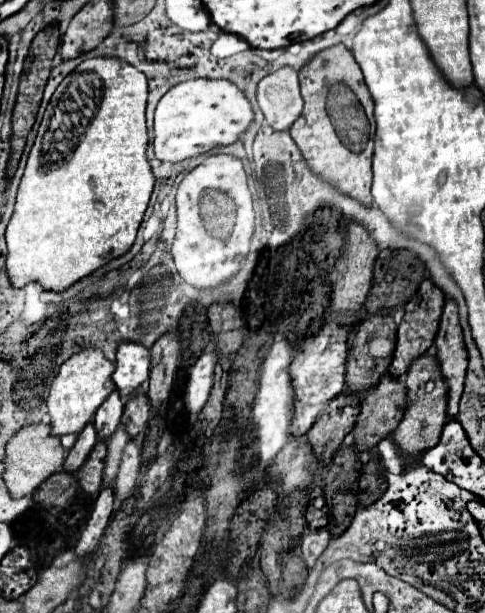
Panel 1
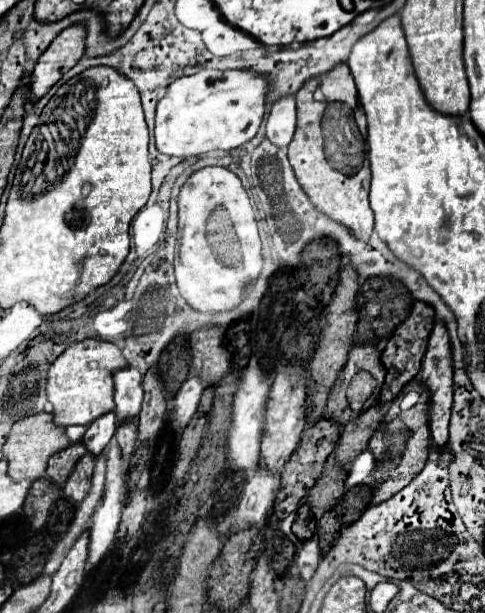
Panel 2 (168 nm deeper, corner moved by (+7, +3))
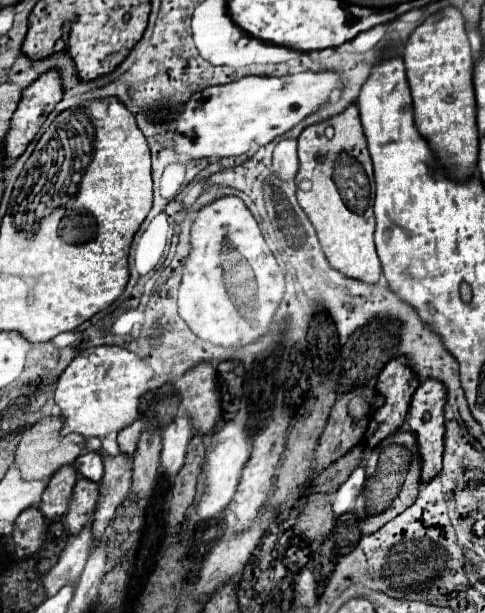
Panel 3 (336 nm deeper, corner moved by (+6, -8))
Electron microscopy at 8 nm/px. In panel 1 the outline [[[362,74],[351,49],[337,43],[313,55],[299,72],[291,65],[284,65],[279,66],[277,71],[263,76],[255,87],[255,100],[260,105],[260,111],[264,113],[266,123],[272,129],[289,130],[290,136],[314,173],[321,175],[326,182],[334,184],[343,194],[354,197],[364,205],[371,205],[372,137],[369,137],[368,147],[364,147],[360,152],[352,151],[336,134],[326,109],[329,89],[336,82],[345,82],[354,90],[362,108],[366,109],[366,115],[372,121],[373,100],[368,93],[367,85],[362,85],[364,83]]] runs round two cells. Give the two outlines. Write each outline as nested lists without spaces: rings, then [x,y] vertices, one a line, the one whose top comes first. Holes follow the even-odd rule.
[[[337,43],[333,47],[327,47],[313,55],[312,59],[309,59],[299,70],[299,86],[303,99],[303,110],[298,119],[294,120],[293,125],[289,127],[289,133],[314,173],[321,175],[326,182],[334,184],[343,194],[354,197],[354,199],[364,205],[371,205],[373,198],[370,192],[373,181],[373,157],[372,147],[370,147],[372,145],[372,137],[369,137],[370,143],[368,143],[368,147],[364,147],[360,152],[352,151],[336,134],[326,109],[329,89],[336,82],[345,82],[354,90],[362,108],[366,109],[366,115],[372,121],[373,100],[370,93],[368,93],[367,85],[362,85],[364,83],[362,74],[351,49],[348,49],[342,43]]]
[[[284,65],[263,76],[255,87],[255,100],[272,129],[289,130],[303,110],[299,72]]]

